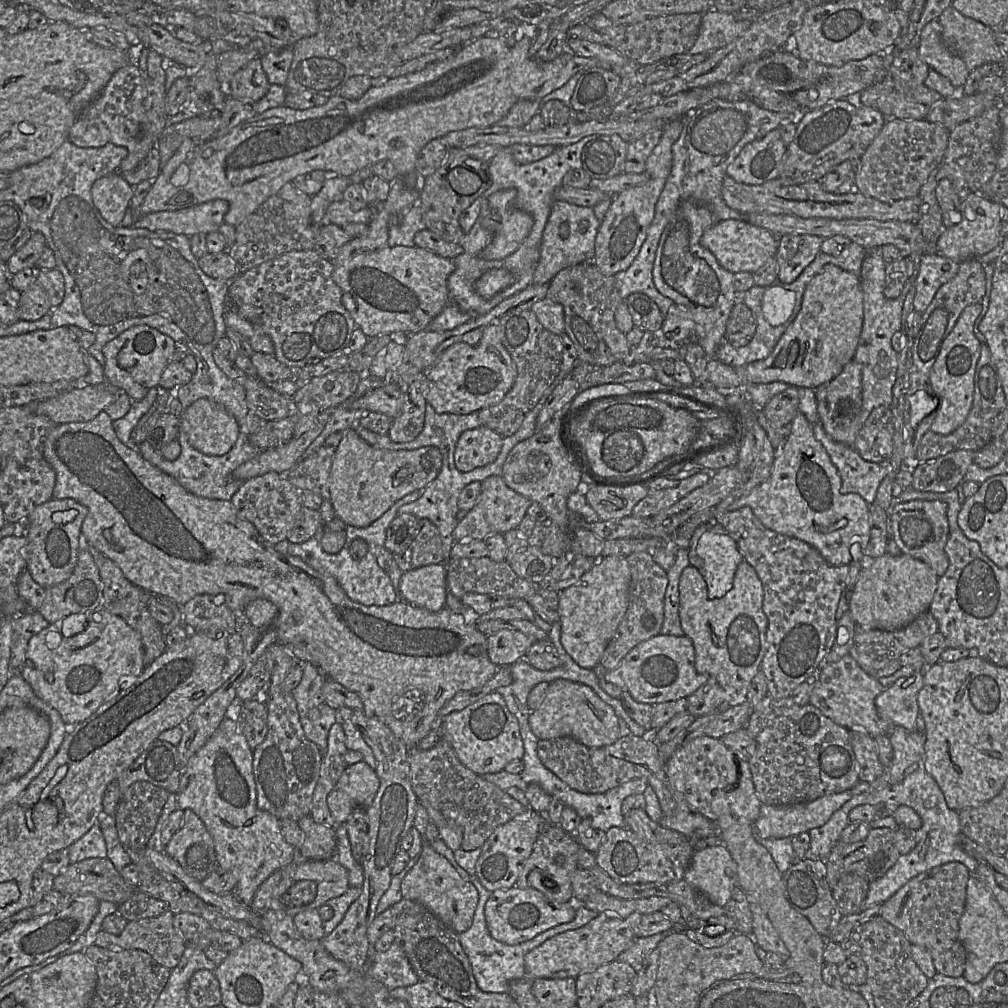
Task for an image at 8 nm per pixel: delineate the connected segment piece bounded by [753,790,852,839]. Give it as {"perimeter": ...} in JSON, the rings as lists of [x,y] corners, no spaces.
{"perimeter":[[[846,790],[841,793],[828,794],[813,801],[793,805],[768,805],[762,803],[759,817],[753,823],[755,834],[763,839],[780,839],[792,838],[801,833],[809,832],[813,828],[823,826],[831,815],[851,798],[851,790]]]}

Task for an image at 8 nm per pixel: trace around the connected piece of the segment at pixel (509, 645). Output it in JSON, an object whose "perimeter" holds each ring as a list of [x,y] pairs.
{"perimeter":[[[504,629],[488,636],[488,655],[497,666],[510,666],[526,653],[535,641],[518,630]]]}

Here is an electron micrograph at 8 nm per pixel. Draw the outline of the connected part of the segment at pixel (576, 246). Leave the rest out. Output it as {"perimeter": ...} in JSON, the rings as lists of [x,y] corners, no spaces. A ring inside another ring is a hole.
{"perimeter":[[[555,201],[551,208],[548,221],[543,231],[540,258],[536,265],[532,284],[549,283],[564,268],[594,260],[595,238],[600,221],[590,207],[581,207],[565,201]],[[562,223],[569,225],[569,235],[562,239],[559,228]]]}

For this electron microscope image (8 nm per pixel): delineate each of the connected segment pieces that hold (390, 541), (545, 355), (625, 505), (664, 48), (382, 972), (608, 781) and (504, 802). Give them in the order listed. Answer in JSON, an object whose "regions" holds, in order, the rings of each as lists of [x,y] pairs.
{"regions":[[[[398,514],[386,531],[384,547],[392,554],[402,554],[417,533],[418,518],[413,514]]],[[[531,310],[505,315],[499,319],[498,326],[502,330],[502,343],[516,366],[517,378],[500,403],[477,413],[480,426],[506,438],[517,432],[526,415],[538,404],[558,376],[561,371],[563,345],[560,337],[546,330]]],[[[591,483],[589,486],[582,493],[602,521],[630,516],[634,506],[647,495],[647,485],[615,487]]],[[[702,13],[672,14],[647,18],[626,25],[625,39],[621,42],[614,41],[597,32],[586,23],[580,23],[567,30],[567,38],[583,39],[609,46],[636,63],[647,65],[674,55],[688,54],[697,39],[701,20]]],[[[397,939],[387,951],[376,951],[368,967],[366,960],[365,972],[381,982],[389,991],[420,981]]],[[[633,734],[620,737],[615,743],[599,748],[585,746],[571,737],[559,737],[539,740],[537,753],[547,769],[579,792],[604,793],[632,779],[645,778],[656,793],[664,816],[673,815],[677,809],[693,811],[684,796],[670,785],[666,765],[658,753],[658,745],[651,737]]],[[[440,735],[436,745],[428,750],[409,748],[412,789],[419,801],[428,801],[448,822],[462,828],[461,848],[471,851],[482,848],[493,831],[524,813],[528,807],[472,770],[458,759],[450,742]]]]}

